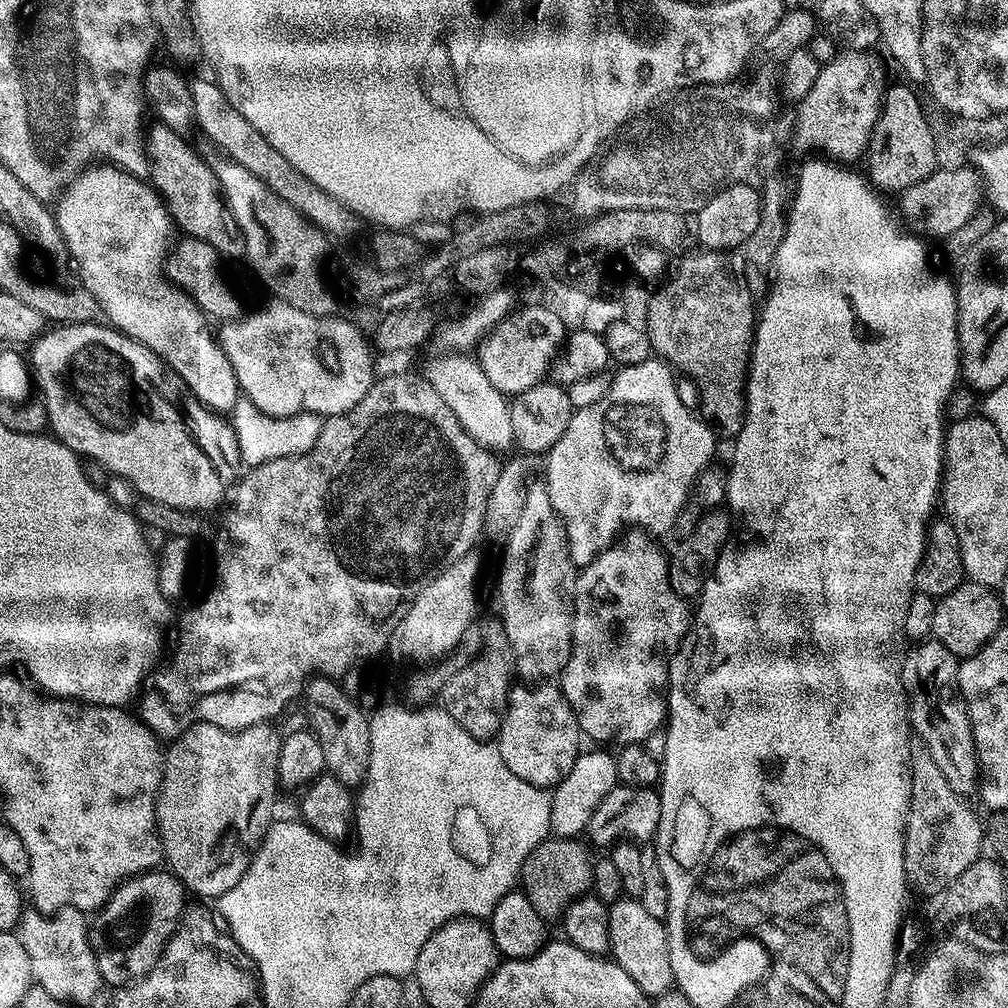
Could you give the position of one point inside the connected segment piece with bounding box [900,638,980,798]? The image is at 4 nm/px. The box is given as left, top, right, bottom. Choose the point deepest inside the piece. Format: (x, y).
(937, 711)

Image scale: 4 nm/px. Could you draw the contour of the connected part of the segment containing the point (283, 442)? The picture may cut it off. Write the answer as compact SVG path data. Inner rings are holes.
M240 398L230 413L232 432L240 451L239 463L248 468L257 468L276 458L302 456L318 442L322 427L321 417L312 412L299 412L296 416L267 416L262 414L250 401Z

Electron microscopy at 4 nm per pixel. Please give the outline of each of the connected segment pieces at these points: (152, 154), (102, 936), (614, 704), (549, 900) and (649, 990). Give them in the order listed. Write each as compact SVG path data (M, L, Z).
M159 122L153 125L153 128L146 132L148 176L151 187L156 189L163 201L173 225L179 231L181 228L184 236L193 236L214 246L214 250L220 253L221 257L243 257L245 250L242 230L221 196L211 163L193 145L192 149L181 133L170 130Z
M149 870L131 877L91 917L88 941L98 962L101 981L119 990L135 984L160 960L165 946L182 923L186 889L171 871Z
M628 530L619 537L618 542L612 547L605 548L599 552L586 567L579 569L577 578L577 588L574 591L572 601L572 649L570 658L566 662L564 671L558 677L558 687L563 692L568 705L572 707L572 713L576 715L576 721L580 723L581 733L592 740L601 740L601 745L623 746L626 744L639 744L648 735L661 731L666 720L666 689L668 687L668 664L672 660L672 655L680 649L680 644L684 641L684 635L688 633L690 627L690 608L687 608L685 597L679 596L670 586L668 577L668 556L660 553L660 548L649 533L643 530Z
M550 836L530 852L521 868L522 890L531 906L545 921L559 919L563 915L563 909L572 900L591 889L593 863L586 856L587 847L580 842L574 838Z
M621 898L608 910L610 922L610 956L650 998L660 996L673 987L670 946L665 921L653 918L639 899Z

